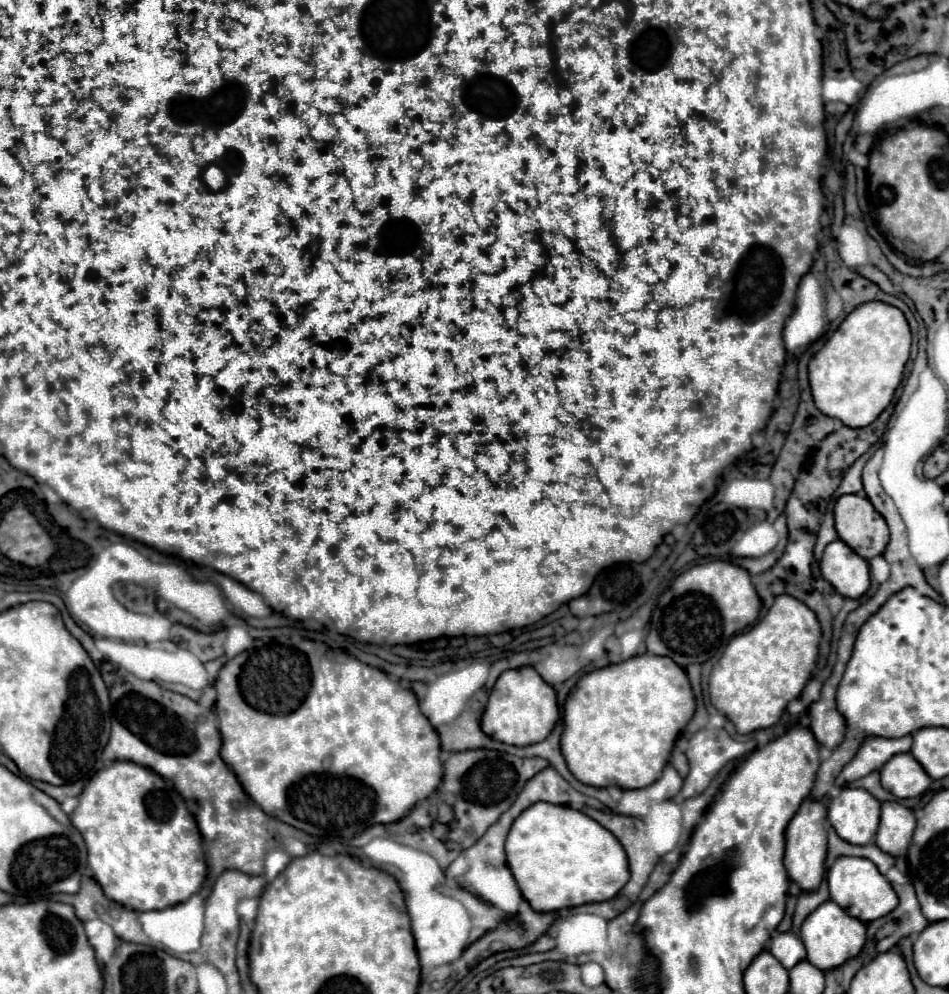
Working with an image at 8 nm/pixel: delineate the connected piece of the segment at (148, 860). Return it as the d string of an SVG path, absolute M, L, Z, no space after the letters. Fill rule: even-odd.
M117 760L109 768L96 772L79 796L79 806L69 816L71 824L81 832L89 850L89 868L101 884L107 898L129 906L137 912L163 910L177 902L189 900L203 884L207 874L205 854L201 850L201 834L187 810L183 798L153 770L135 762Z

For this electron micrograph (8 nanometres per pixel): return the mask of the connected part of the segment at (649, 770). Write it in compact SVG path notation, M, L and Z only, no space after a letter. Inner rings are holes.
M633 656L579 678L565 702L561 750L569 770L583 784L645 788L661 776L675 740L693 714L695 696L683 668L667 656Z

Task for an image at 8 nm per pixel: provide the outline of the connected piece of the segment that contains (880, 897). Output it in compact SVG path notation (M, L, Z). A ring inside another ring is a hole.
M841 856L833 864L833 868L827 872L827 882L829 882L831 900L837 902L841 908L845 908L851 916L859 918L861 922L871 922L871 920L877 920L885 914L889 914L899 902L899 898L897 898L893 886L889 884L889 880L867 858Z

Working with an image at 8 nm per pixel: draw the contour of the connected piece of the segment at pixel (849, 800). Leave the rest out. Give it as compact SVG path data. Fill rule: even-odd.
M841 788L841 794L831 800L827 814L831 826L849 844L871 844L875 840L879 816L881 816L881 802L875 796L871 796L865 788Z

